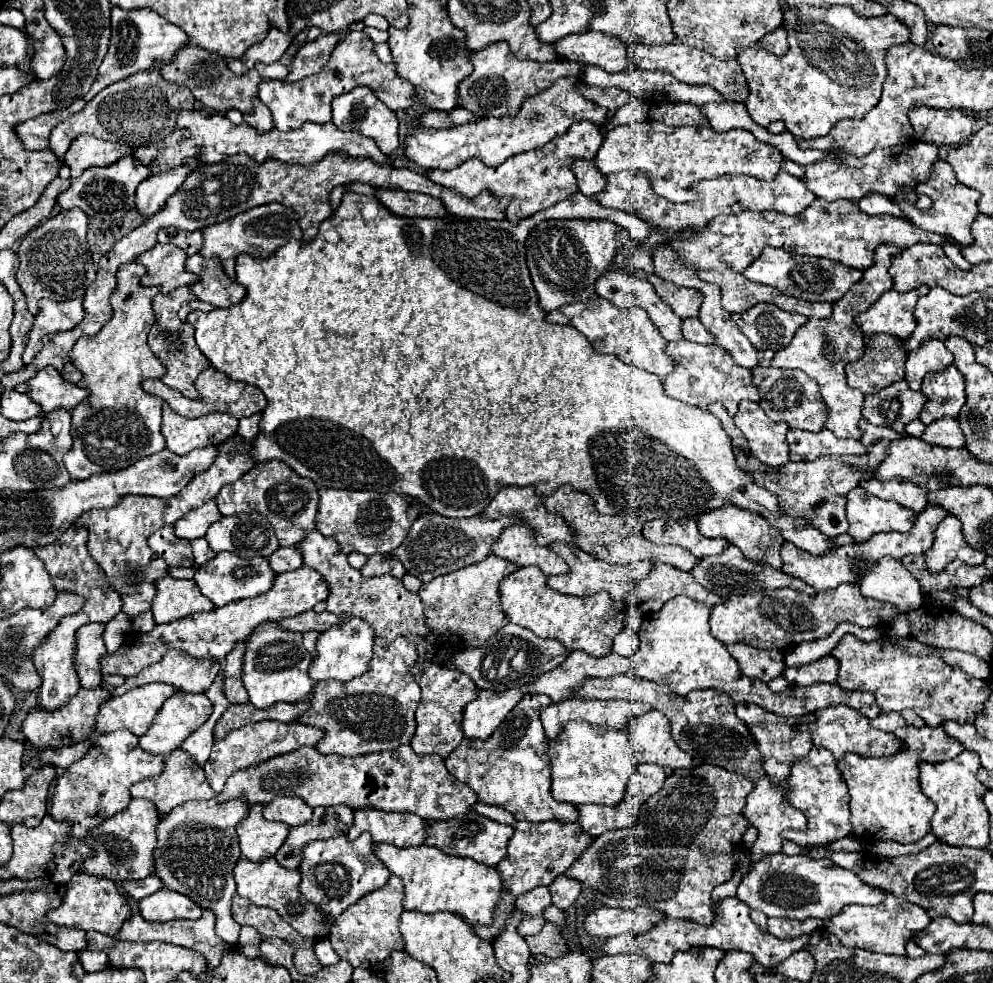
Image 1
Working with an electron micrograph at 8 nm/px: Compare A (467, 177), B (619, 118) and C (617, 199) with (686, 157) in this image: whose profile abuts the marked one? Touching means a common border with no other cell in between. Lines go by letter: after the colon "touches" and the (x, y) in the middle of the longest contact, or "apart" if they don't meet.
A: touches (599, 147)
B: touches (624, 125)
C: touches (693, 184)

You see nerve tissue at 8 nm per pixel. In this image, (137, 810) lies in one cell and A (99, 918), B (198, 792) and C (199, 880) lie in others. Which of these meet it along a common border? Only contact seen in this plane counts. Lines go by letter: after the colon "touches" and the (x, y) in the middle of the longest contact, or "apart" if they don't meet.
A: touches (100, 876)
B: touches (150, 802)
C: touches (156, 844)

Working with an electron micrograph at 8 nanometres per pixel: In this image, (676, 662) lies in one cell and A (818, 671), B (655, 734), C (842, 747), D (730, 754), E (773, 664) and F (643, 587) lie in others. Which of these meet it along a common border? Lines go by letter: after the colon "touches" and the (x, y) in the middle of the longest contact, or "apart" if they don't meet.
A: touches (812, 685)
B: apart
C: touches (845, 705)
D: touches (686, 693)
E: touches (741, 669)
F: touches (680, 595)

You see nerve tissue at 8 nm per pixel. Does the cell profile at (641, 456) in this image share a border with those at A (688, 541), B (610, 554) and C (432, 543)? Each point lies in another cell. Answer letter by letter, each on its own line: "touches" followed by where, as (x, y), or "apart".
A: touches (675, 519)
B: touches (593, 503)
C: touches (456, 517)

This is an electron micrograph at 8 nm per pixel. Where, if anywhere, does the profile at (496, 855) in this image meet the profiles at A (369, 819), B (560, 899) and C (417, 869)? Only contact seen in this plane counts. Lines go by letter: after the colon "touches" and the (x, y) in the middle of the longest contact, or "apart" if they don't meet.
A: touches (425, 833)
B: apart
C: touches (459, 856)

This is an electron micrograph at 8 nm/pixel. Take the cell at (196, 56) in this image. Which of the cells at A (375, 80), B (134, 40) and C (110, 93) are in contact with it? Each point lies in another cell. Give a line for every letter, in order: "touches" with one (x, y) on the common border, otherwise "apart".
A: touches (258, 88)
B: touches (175, 55)
C: touches (179, 85)

